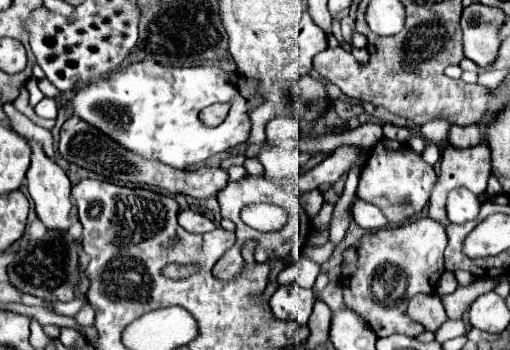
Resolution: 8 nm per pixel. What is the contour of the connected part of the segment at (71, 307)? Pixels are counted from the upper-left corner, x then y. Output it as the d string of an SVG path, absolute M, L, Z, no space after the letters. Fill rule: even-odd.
M73 299L73 301L67 301L67 303L51 303L51 311L55 311L55 313L61 313L61 315L71 315L71 317L75 317L79 311L81 311L81 307L85 305L85 301L83 299Z

